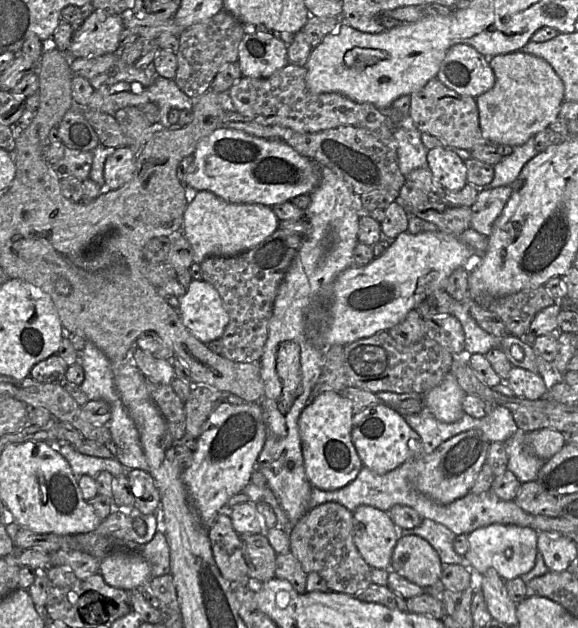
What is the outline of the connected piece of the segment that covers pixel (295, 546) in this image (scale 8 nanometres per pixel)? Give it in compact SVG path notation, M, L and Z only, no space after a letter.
M326 502L310 508L290 529L290 552L300 562L305 573L316 572L331 592L357 595L370 584L372 568L366 563L353 541L353 514L338 502Z

